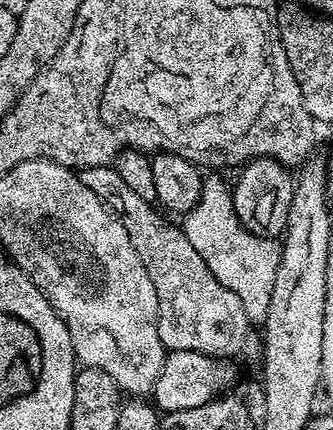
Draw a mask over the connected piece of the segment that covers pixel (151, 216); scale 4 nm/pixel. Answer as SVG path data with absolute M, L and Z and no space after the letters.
M112 165L87 168L80 171L79 177L83 184L87 184L87 188L91 188L91 192L98 194L107 203L109 209L123 224L123 228L127 228L127 236L131 236L131 245L135 247L135 252L139 252L139 260L143 260L143 268L147 268L147 276L151 276L151 284L155 284L155 296L159 300L159 320L157 321L159 340L165 345L166 351L194 350L222 360L253 358L256 354L258 357L262 353L262 339L258 331L257 334L253 331L256 330L254 323L249 321L239 296L235 296L235 292L219 284L219 280L215 280L211 268L207 268L203 256L199 256L195 244L187 240L185 231L180 225L172 226L168 222L170 219L164 213L156 214L153 211L154 203L141 199L120 178L119 172Z

